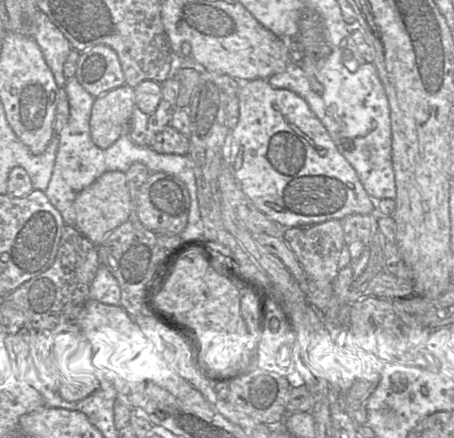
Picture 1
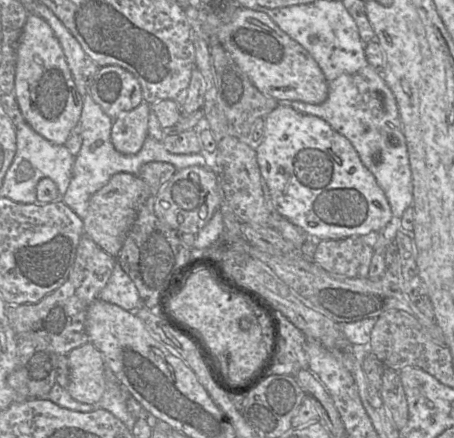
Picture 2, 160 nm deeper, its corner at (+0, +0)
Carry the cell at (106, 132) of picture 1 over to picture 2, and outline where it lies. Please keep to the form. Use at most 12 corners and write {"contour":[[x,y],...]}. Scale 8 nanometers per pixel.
{"contour":[[150,105],[113,120],[111,141],[138,153],[148,137]]}

